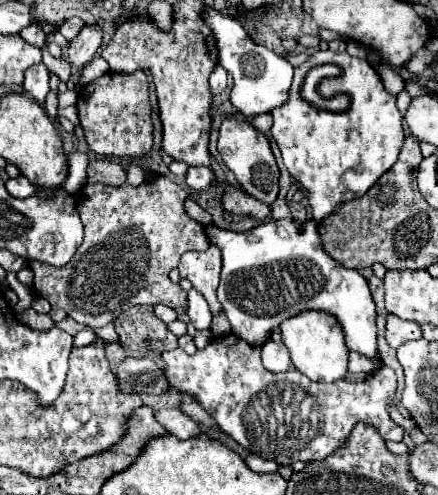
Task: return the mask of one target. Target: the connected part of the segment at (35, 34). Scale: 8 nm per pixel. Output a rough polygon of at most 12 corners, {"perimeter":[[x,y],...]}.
{"perimeter":[[31,23],[19,33],[35,47],[45,45],[45,31]]}

